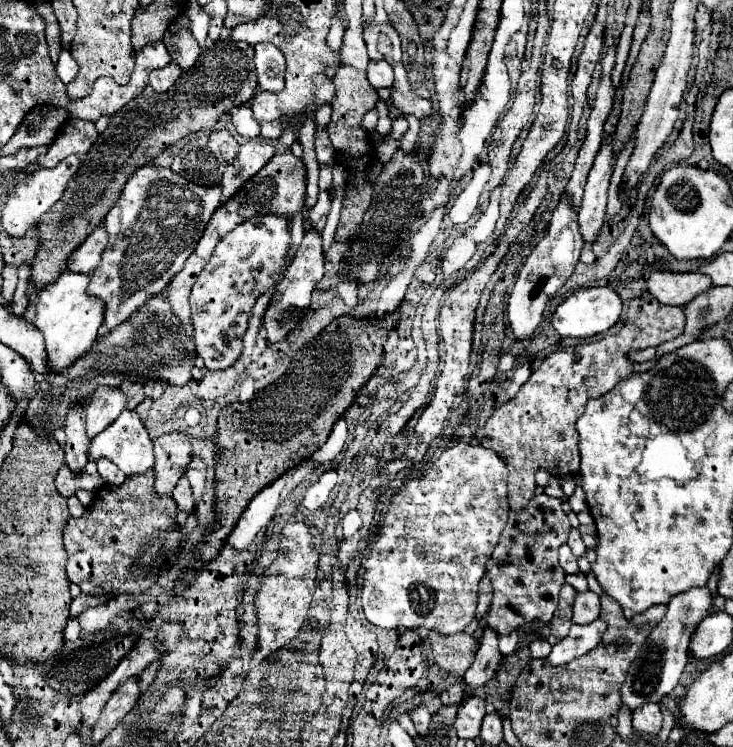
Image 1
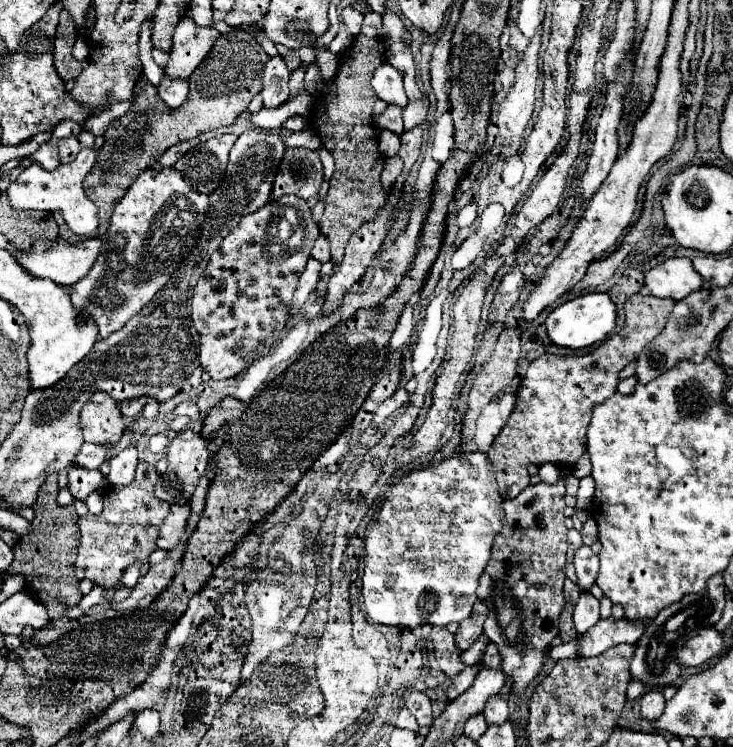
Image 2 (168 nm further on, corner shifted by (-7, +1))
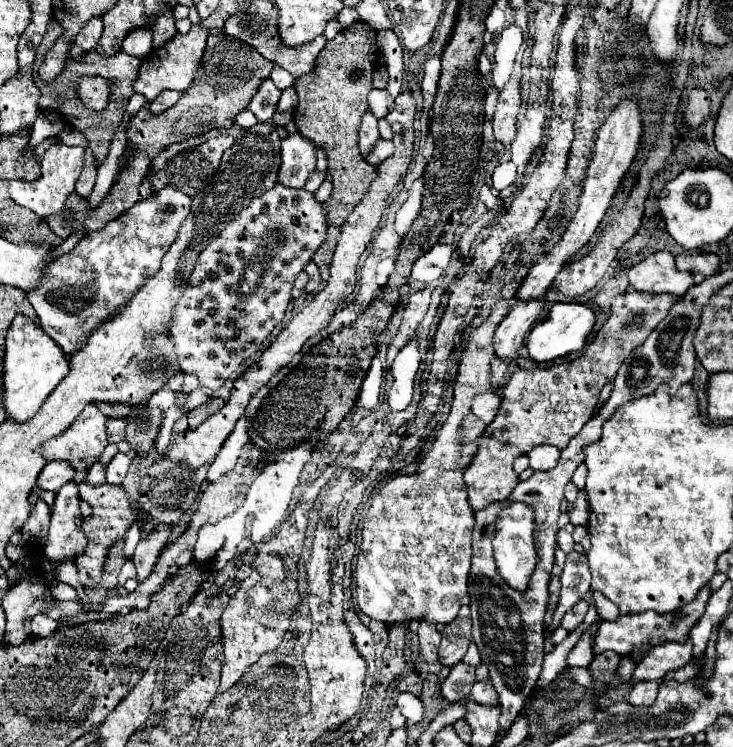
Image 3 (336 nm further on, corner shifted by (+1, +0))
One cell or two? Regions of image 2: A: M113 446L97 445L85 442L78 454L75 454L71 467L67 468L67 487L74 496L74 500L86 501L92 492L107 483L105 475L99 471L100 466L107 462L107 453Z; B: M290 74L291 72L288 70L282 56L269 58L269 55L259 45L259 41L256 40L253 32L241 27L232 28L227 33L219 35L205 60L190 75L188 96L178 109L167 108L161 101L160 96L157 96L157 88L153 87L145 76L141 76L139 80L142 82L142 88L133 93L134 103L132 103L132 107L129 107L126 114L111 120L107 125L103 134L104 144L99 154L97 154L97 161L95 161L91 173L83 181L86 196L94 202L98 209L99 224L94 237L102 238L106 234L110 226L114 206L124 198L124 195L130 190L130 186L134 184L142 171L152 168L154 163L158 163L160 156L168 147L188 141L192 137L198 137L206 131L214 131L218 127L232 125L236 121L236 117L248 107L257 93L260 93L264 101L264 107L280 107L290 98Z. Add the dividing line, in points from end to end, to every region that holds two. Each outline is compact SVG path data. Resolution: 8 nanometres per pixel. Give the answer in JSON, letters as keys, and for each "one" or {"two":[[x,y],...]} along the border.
{"A":{"two":[[71,467],[85,468],[98,469]]},"B":{"two":[[269,58],[262,69],[262,88],[260,93]]}}

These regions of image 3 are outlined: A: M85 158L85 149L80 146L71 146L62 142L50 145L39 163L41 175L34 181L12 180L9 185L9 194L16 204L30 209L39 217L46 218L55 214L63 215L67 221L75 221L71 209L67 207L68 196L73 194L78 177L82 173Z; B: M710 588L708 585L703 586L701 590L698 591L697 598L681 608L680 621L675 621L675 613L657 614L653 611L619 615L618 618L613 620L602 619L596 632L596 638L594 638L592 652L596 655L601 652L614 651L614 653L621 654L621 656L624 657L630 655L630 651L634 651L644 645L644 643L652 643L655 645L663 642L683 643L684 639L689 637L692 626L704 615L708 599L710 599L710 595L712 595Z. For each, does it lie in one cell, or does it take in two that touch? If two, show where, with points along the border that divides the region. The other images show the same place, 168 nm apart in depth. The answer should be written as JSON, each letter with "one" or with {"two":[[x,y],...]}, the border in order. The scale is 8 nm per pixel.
{"A":"one","B":"one"}

